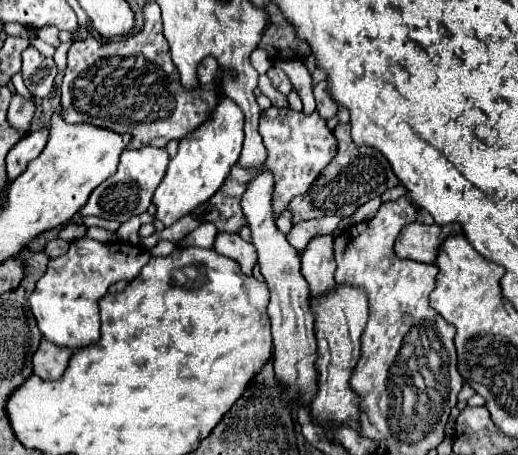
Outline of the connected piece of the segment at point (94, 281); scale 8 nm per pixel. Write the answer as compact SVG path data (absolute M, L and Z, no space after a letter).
M80 238L72 242L64 256L48 262L46 274L36 282L30 296L30 308L44 338L72 350L96 344L100 336L98 300L108 292L110 284L118 280L134 280L148 258L148 250L124 244L120 240L104 244L90 238Z

